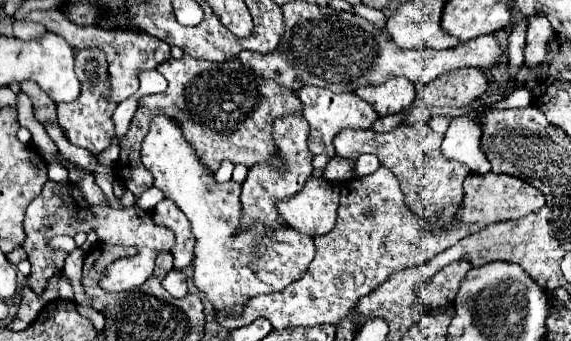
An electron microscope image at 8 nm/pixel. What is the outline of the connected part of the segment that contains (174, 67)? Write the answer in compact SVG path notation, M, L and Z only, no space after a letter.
M183 56L181 60L169 58L157 66L157 70L169 82L163 94L151 94L139 98L139 108L129 124L129 130L119 138L121 154L113 166L117 180L139 198L147 188L153 186L153 176L141 166L141 142L147 134L151 120L161 114L173 118L185 140L191 142L201 164L211 172L217 172L223 160L231 164L243 164L253 168L255 164L271 164L273 168L283 168L279 150L273 144L271 126L277 118L301 112L301 100L289 88L275 84L257 76L251 68L245 68L239 58L231 58L223 64L195 60Z

